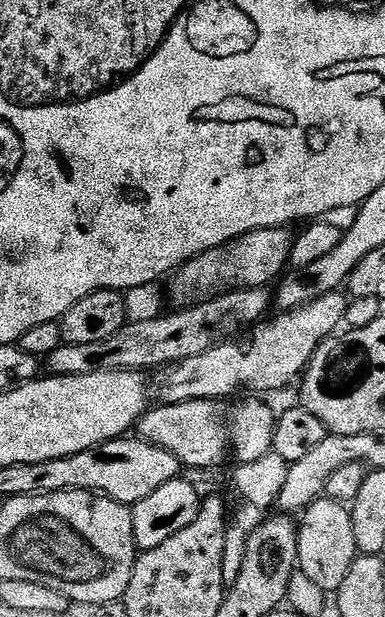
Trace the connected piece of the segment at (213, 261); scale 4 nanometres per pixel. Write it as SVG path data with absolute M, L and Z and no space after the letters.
M288 227L250 231L246 235L237 237L235 241L229 241L218 249L206 251L193 261L181 265L175 273L171 274L167 282L169 283L166 285L167 296L173 306L183 307L196 304L201 300L202 295L219 295L237 287L271 286L273 284L271 281L275 282L289 268L288 256L292 250L293 240L293 230Z

